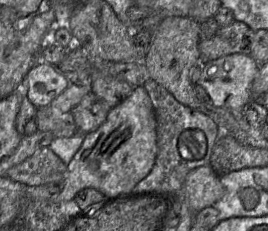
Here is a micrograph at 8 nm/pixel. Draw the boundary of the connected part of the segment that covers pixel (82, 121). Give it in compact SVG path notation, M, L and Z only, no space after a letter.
M89 92L73 108L71 114L74 116L78 131L88 134L96 131L105 122L109 110L106 102Z

